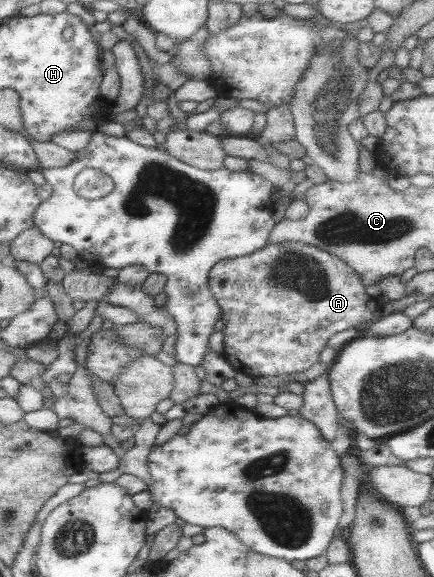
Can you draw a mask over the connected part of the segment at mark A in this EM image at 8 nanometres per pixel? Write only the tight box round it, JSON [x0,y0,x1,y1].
[207,243,379,380]

